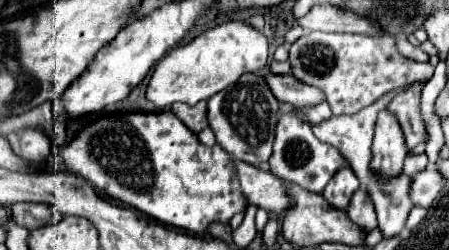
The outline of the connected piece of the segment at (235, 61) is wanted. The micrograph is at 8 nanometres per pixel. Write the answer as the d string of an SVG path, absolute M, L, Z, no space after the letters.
M225 21L195 37L191 43L171 49L155 67L147 99L155 103L157 111L165 111L171 103L181 101L185 105L195 105L201 99L209 99L217 91L235 83L243 73L259 71L267 65L269 45L267 37L257 31L247 21Z

